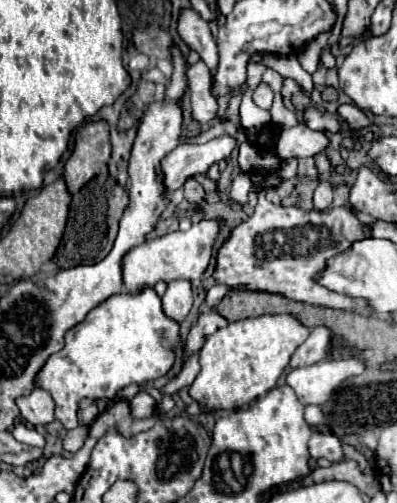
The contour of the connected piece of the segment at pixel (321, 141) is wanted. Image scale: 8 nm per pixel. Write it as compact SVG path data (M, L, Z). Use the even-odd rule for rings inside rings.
M299 123L295 127L283 129L279 133L275 151L281 159L289 159L289 157L313 157L317 153L321 153L323 149L327 149L329 141L325 137L325 133L321 131L313 131L309 129L305 123Z

